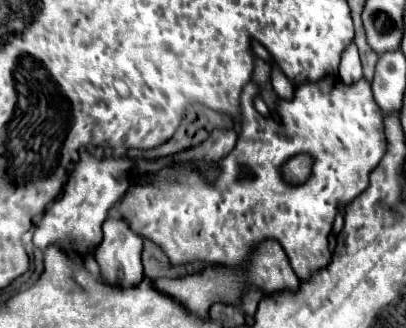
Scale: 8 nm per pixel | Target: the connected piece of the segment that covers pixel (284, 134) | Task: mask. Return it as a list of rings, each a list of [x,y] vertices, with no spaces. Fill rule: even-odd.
[[[325,76],[319,82],[301,84],[295,88],[293,100],[279,102],[279,118],[281,122],[263,118],[249,104],[249,112],[243,112],[243,128],[237,146],[225,160],[221,160],[221,174],[213,184],[193,168],[183,174],[163,172],[153,184],[139,182],[131,186],[121,204],[113,210],[113,216],[119,216],[133,232],[161,246],[171,264],[207,260],[229,268],[247,268],[251,254],[263,240],[277,240],[297,278],[307,282],[313,272],[329,264],[329,232],[333,220],[341,206],[347,206],[369,186],[369,174],[385,156],[387,140],[381,128],[381,110],[375,104],[371,84],[365,78],[355,84],[345,84],[337,76]],[[295,154],[309,154],[313,158],[311,178],[297,186],[287,184],[281,174],[281,166]]]

